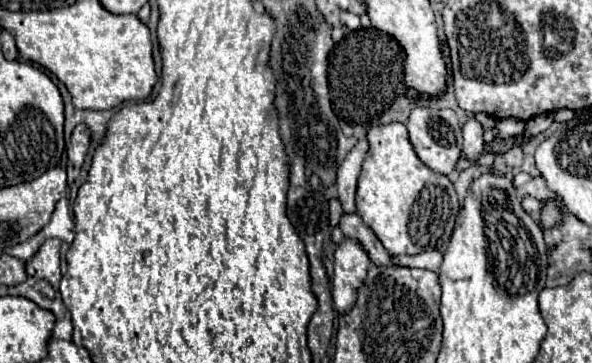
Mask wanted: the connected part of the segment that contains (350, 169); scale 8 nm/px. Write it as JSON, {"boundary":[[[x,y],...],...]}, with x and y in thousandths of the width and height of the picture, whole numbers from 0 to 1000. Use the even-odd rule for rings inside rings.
{"boundary":[[[606,386],[569,468],[569,529],[573,529],[573,556],[579,567],[579,595],[590,584],[600,584],[603,485],[610,468],[610,446],[620,424],[620,408],[623,408],[620,386]]]}

